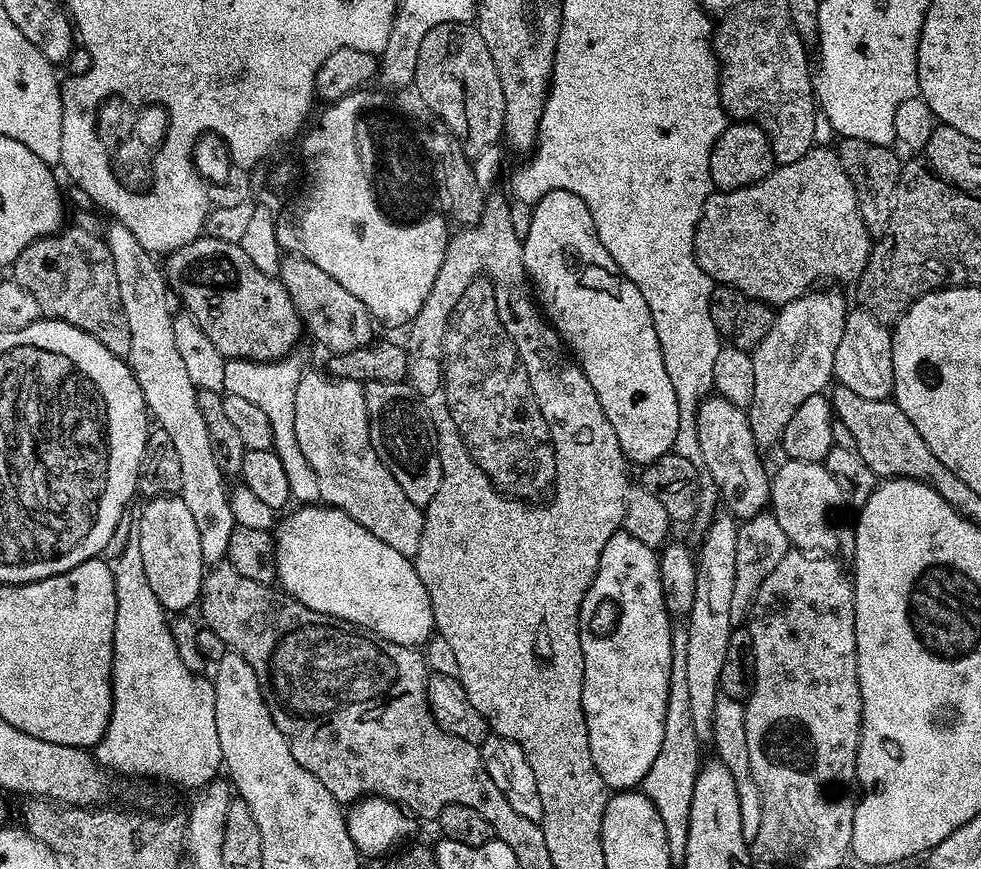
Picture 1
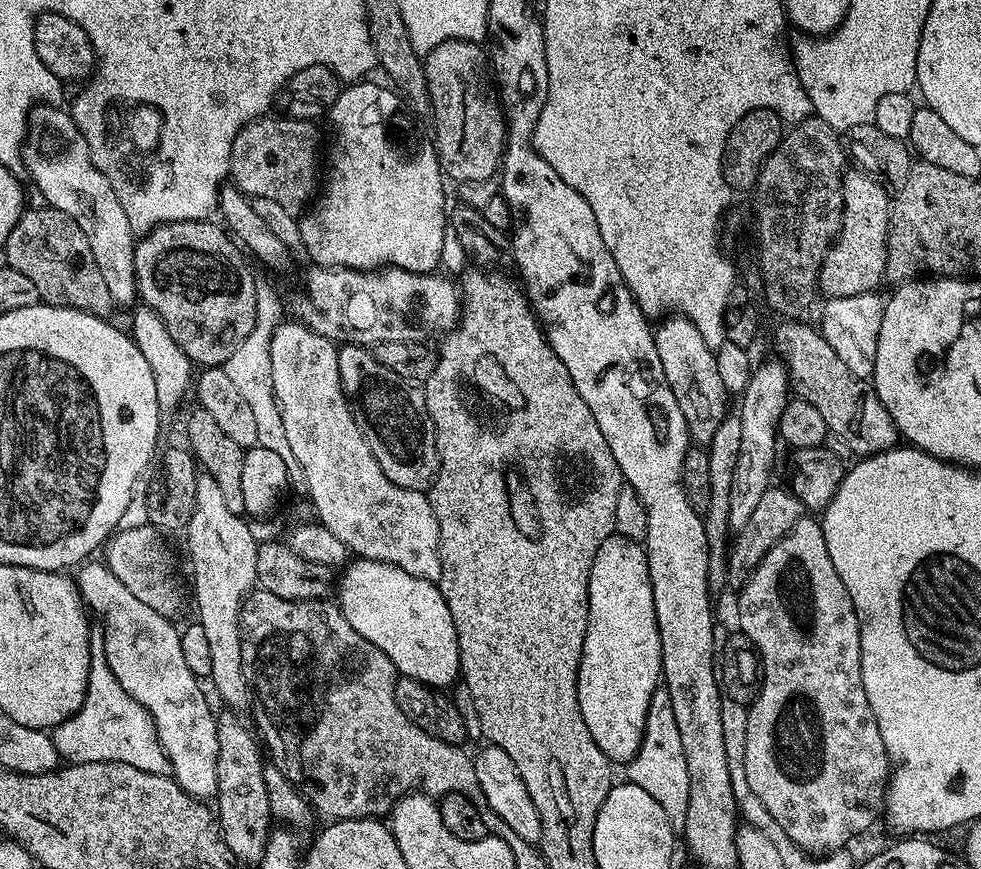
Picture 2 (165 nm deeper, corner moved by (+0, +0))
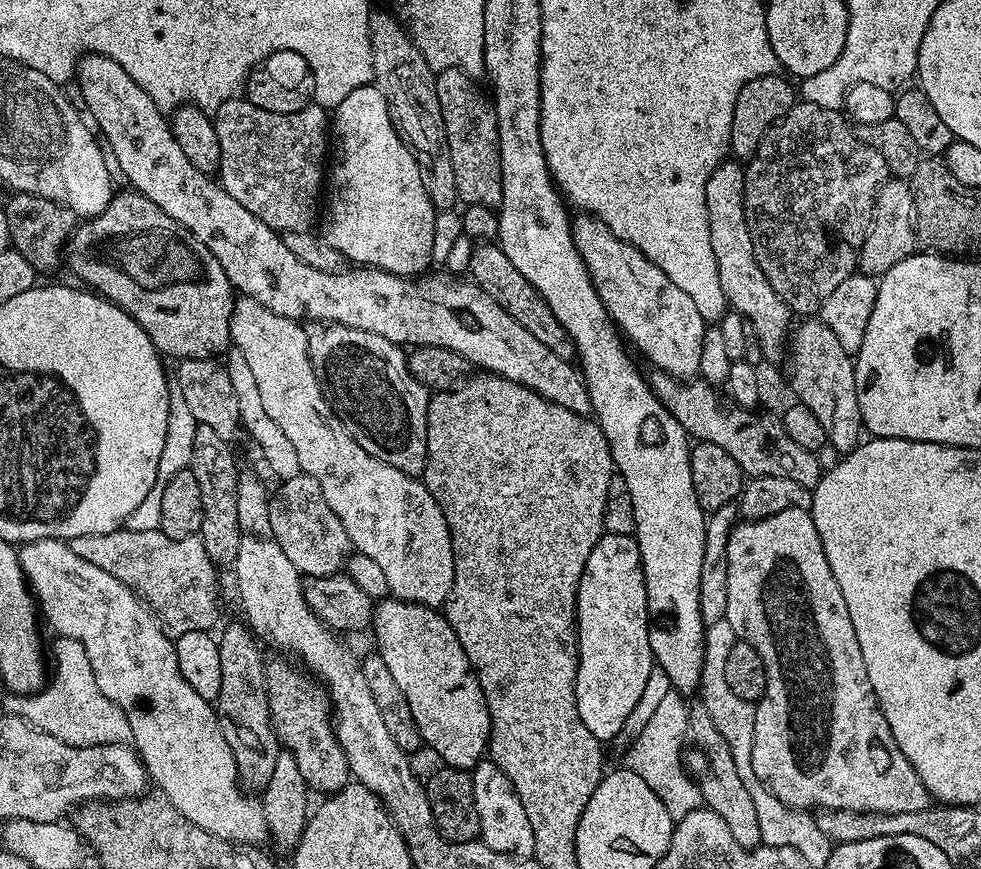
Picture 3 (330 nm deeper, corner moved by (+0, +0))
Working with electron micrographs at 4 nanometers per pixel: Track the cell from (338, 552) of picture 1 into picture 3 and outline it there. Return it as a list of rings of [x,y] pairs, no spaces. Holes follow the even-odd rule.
[[[385,598],[375,605],[370,632],[376,635],[375,651],[380,653],[382,662],[386,662],[394,682],[398,682],[398,690],[406,694],[406,702],[410,702],[410,714],[414,714],[414,722],[420,727],[421,741],[427,747],[429,744],[449,768],[475,768],[488,752],[492,719],[488,713],[488,703],[482,694],[482,686],[466,658],[466,650],[462,650],[462,642],[458,642],[447,618],[437,609],[428,608],[425,604]]]

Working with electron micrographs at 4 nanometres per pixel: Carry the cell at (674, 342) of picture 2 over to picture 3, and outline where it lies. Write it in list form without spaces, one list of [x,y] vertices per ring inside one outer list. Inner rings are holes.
[[[580,214],[572,220],[572,237],[612,323],[629,341],[636,343],[635,351],[640,351],[659,371],[677,378],[695,377],[702,362],[706,321],[698,314],[698,306],[694,306],[690,294],[674,286],[642,250],[615,236],[591,214]]]

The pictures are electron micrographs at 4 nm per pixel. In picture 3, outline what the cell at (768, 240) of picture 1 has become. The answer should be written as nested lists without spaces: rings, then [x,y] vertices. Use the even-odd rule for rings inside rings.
[[[890,178],[881,186],[876,196],[876,208],[872,211],[872,228],[860,251],[859,271],[865,276],[884,276],[898,262],[917,251],[916,202],[909,181],[904,178]]]

